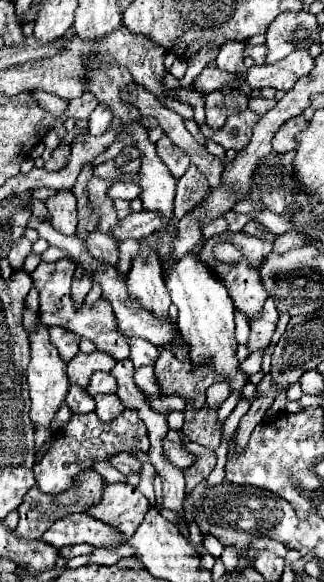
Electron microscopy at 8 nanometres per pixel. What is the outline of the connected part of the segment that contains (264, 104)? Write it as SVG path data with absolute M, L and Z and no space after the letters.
M259 96L249 99L248 108L258 114L258 112L268 112L276 104L277 102L274 99L265 99Z

